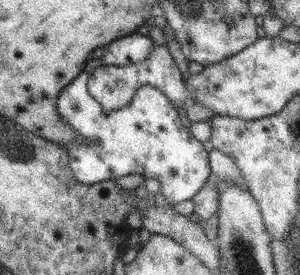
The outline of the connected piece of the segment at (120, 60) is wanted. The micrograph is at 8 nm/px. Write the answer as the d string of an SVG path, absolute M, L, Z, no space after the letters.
M142 30L120 37L103 46L104 55L82 67L82 72L68 84L56 99L57 114L62 123L74 130L77 142L64 148L72 176L82 184L114 180L126 174L140 174L145 180L157 180L160 193L170 206L191 200L208 176L209 161L202 144L182 126L175 108L158 88L142 86L123 108L105 112L87 92L90 72L98 64L125 68L148 56L156 45Z

